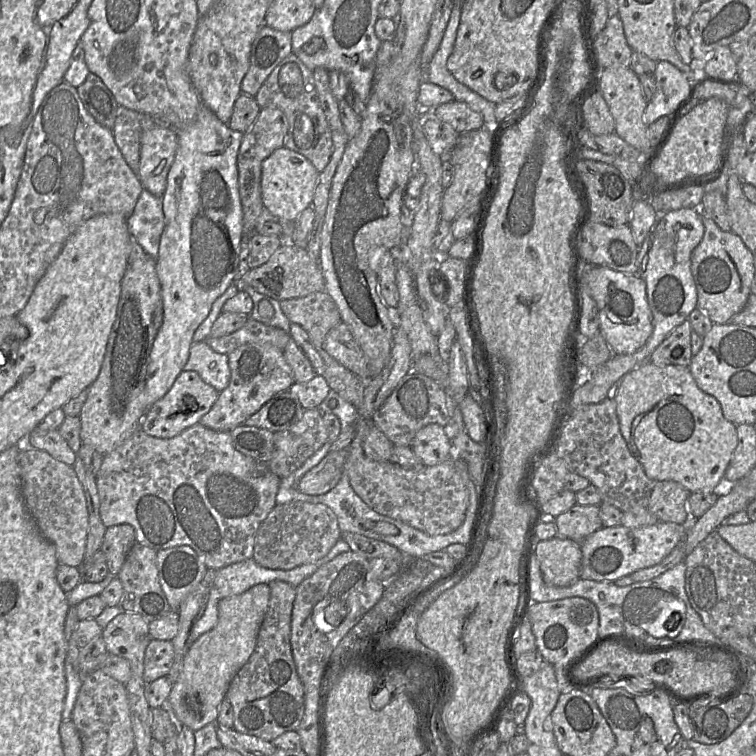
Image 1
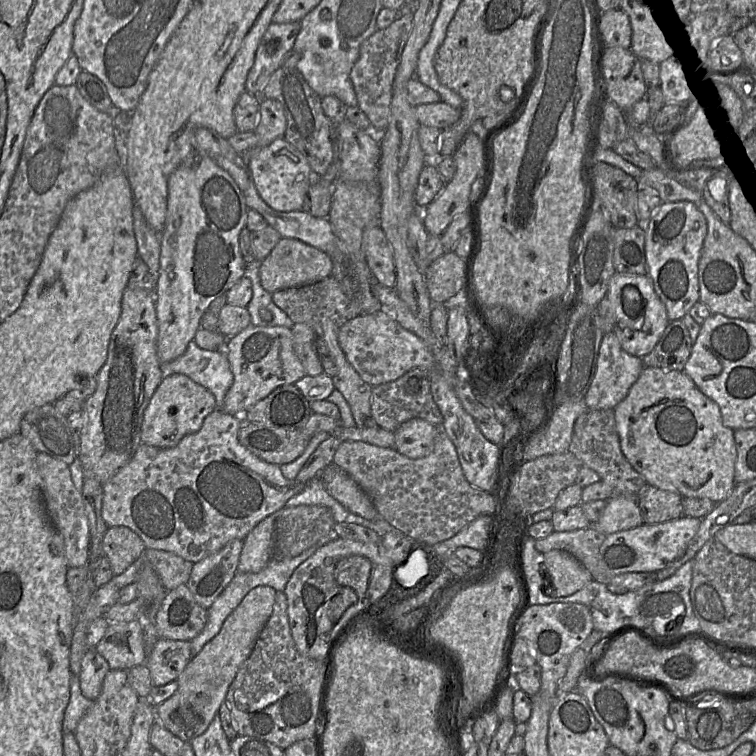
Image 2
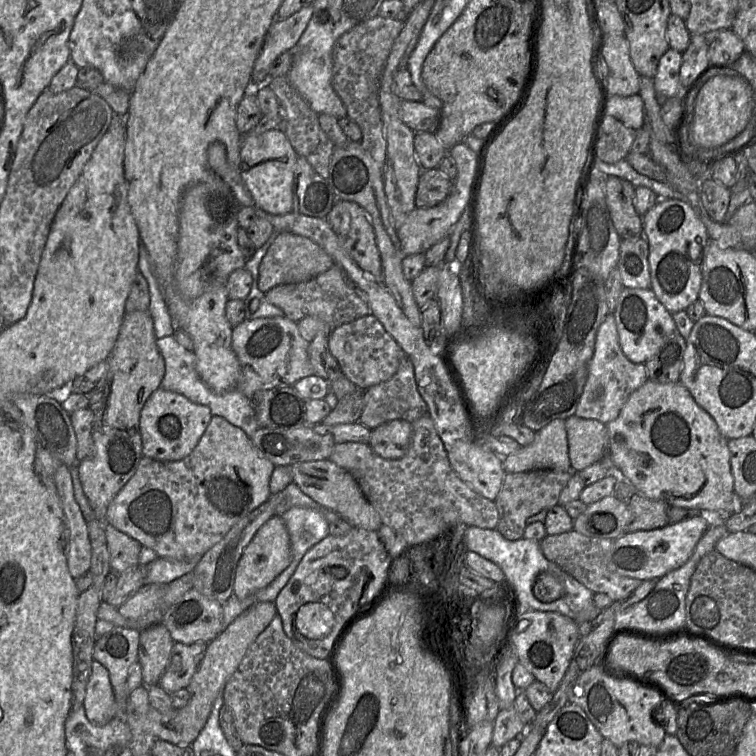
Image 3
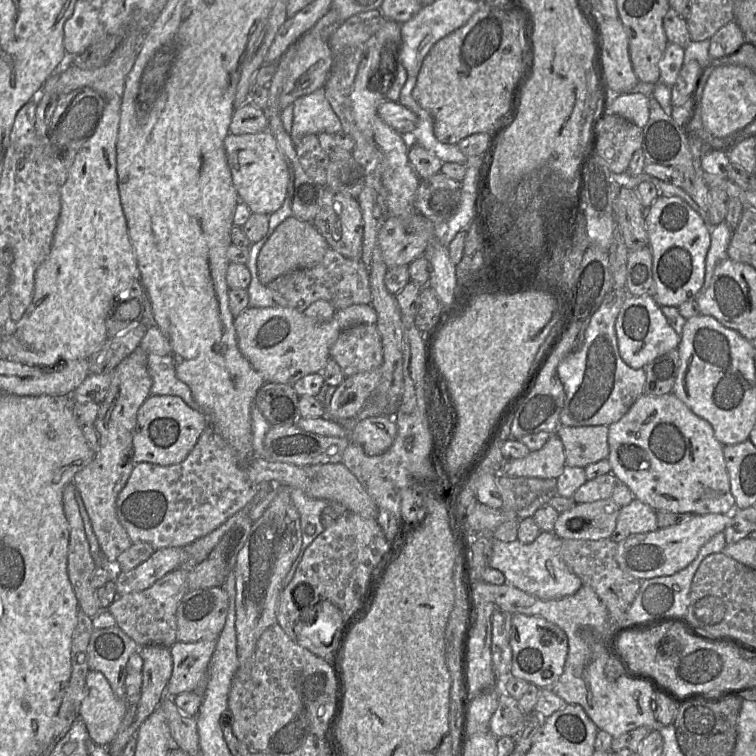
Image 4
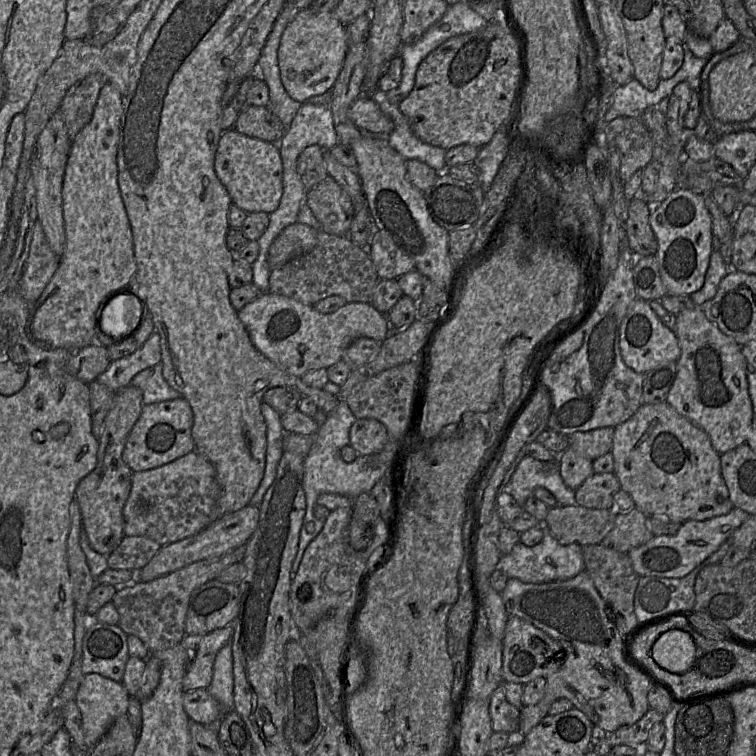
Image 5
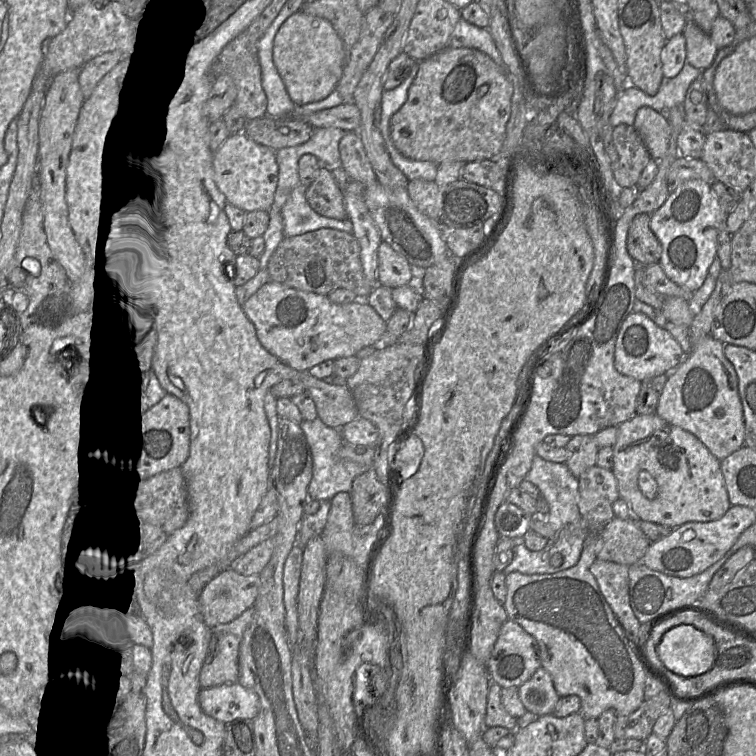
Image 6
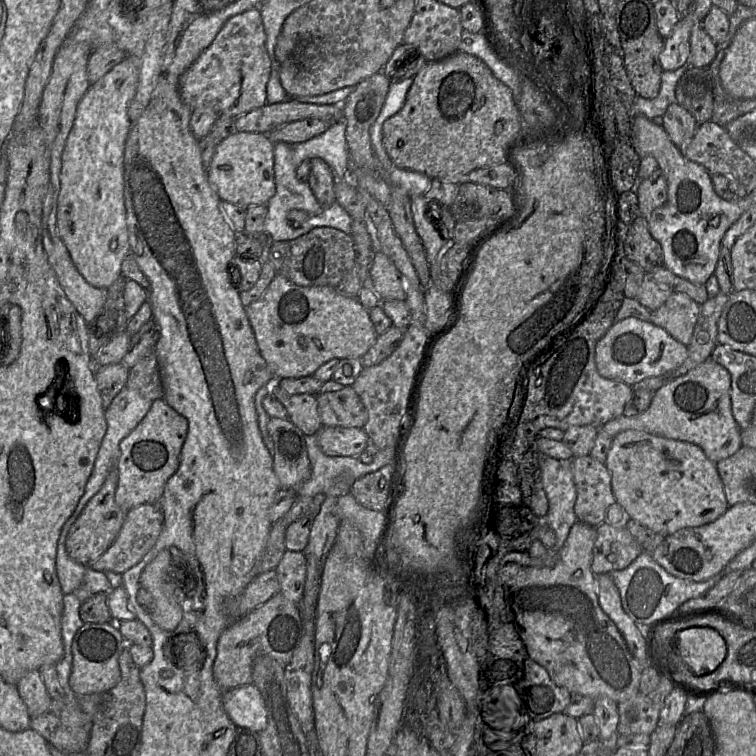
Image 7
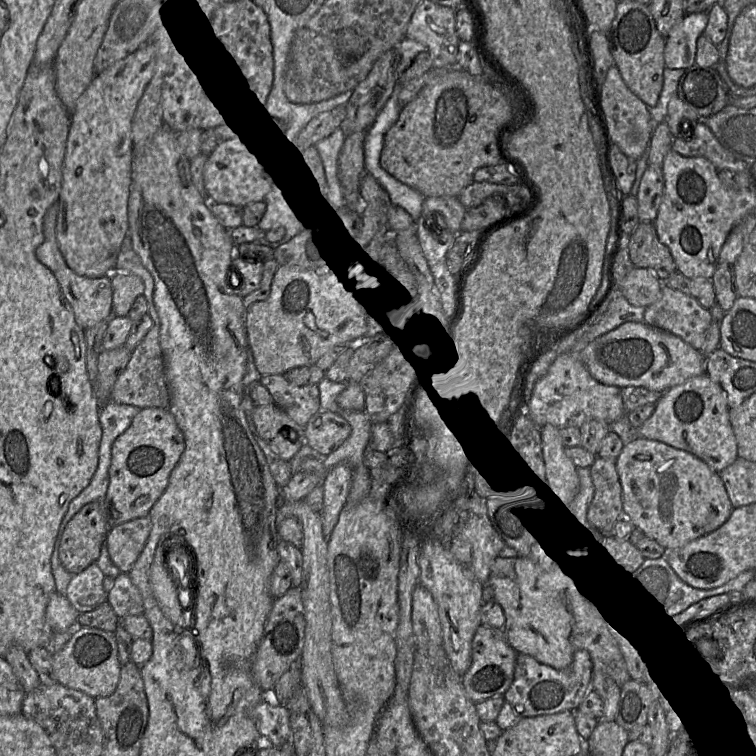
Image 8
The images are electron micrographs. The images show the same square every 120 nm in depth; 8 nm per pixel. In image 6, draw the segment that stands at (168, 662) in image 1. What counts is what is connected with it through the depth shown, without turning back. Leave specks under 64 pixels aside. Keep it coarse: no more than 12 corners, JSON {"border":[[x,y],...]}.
{"border":[[254,606],[211,628],[201,689],[238,682]]}

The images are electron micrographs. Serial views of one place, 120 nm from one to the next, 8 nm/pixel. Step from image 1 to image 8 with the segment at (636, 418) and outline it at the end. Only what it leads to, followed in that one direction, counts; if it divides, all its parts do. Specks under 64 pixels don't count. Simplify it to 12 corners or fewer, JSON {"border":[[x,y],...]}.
{"border":[[638,437],[616,458],[623,516],[666,550],[733,510],[718,473]]}

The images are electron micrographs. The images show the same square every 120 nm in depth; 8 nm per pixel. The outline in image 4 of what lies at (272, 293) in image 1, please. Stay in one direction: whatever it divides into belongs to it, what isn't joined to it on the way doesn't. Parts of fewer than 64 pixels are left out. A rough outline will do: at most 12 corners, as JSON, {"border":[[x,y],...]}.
{"border":[[289,217],[257,259],[266,286],[322,261],[329,244],[312,222]]}

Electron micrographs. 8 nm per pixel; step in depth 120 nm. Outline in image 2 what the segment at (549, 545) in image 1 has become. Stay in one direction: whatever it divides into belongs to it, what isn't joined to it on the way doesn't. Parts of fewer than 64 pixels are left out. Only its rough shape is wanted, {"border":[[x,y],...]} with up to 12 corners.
{"border":[[570,553],[544,554],[541,577],[550,580],[544,593],[570,596],[593,580]]}

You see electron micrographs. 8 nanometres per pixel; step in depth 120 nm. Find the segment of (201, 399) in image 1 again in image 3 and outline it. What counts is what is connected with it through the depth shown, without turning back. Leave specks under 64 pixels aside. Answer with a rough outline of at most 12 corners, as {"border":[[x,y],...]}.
{"border":[[156,389],[140,414],[143,456],[179,461],[209,407]]}

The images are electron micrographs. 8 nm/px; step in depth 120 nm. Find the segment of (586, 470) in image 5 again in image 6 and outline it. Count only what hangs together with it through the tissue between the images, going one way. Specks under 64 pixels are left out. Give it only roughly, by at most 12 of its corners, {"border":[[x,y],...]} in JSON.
{"border":[[573,436],[565,464],[577,479],[596,465],[593,436]]}

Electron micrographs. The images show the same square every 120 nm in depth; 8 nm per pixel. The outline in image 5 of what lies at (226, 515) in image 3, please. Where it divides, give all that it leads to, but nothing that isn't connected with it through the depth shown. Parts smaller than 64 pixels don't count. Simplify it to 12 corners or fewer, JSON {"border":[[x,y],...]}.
{"border":[[195,450],[133,472],[124,535],[161,546],[222,517]]}

